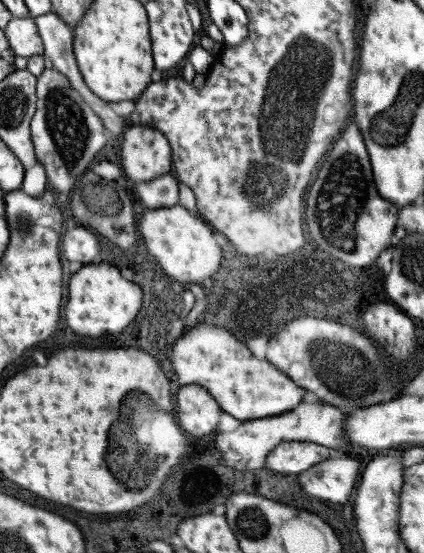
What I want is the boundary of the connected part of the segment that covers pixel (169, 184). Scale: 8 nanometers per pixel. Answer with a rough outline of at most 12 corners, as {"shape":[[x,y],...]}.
{"shape":[[172,173],[137,183],[147,209],[177,204],[178,182]]}

